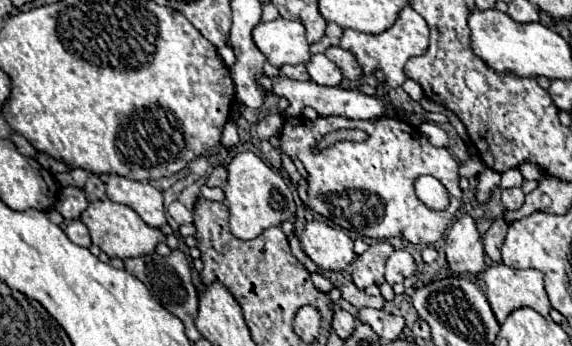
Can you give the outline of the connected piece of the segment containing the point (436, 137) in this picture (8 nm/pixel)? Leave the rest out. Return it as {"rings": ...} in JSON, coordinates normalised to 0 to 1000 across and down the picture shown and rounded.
{"rings":[[[741,353],[741,358],[731,364],[731,376],[734,376],[759,422],[783,422],[783,393],[780,393],[780,382],[776,382],[769,364],[752,358],[752,353]]]}

